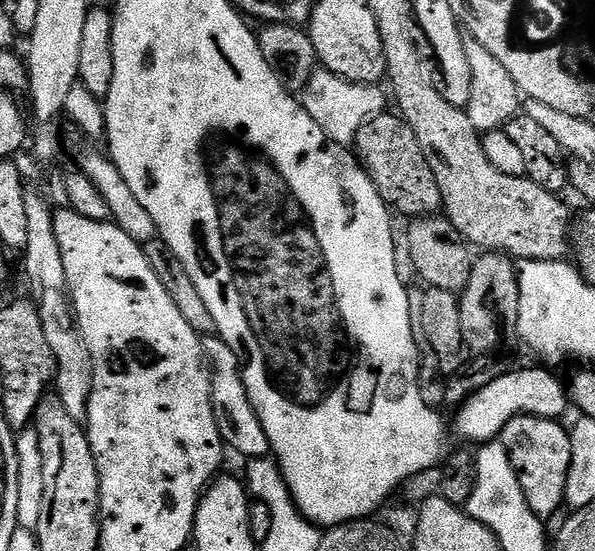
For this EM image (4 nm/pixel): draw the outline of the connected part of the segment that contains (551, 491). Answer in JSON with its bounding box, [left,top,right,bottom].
[499,416,571,522]

